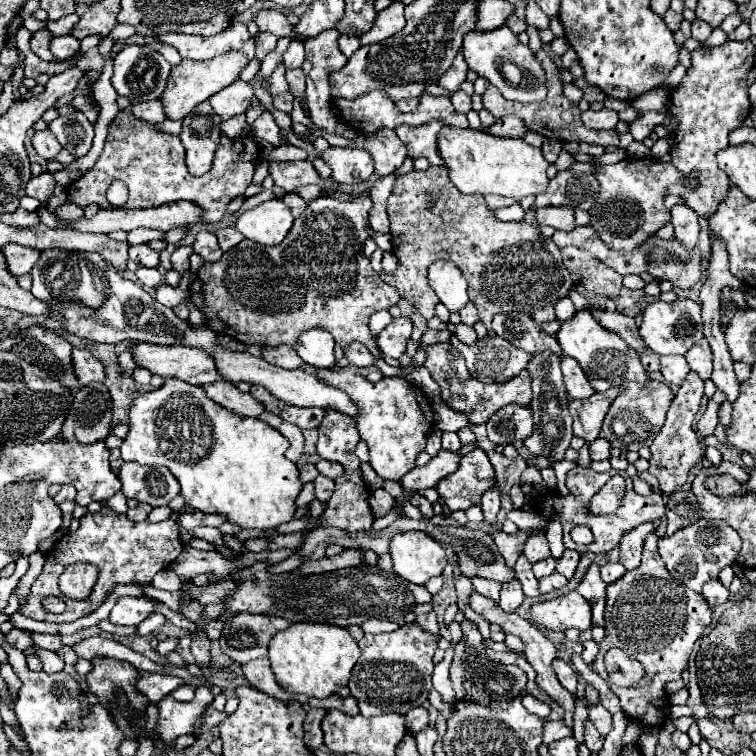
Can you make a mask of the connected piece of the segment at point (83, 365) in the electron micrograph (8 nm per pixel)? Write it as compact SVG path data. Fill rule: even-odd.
M78 347L72 349L72 367L80 385L88 385L92 381L104 379L102 363L88 349L78 349Z

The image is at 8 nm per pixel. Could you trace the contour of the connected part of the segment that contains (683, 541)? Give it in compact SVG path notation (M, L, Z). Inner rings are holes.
M698 519L694 525L690 527L684 527L680 529L678 533L674 533L672 537L662 537L660 543L658 543L658 553L660 557L664 559L666 563L666 569L670 571L670 575L684 583L686 587L690 587L692 591L702 591L702 585L710 579L716 579L718 573L726 567L726 565L732 565L738 557L738 551L740 551L740 535L726 523L726 521L706 521L706 519Z

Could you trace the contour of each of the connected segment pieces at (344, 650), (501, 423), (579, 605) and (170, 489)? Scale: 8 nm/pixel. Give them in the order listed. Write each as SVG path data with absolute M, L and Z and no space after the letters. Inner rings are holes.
M294 623L270 639L268 651L270 667L280 687L290 693L306 693L318 699L324 699L332 693L338 693L340 697L350 695L346 687L350 671L362 655L348 629L328 623Z
M506 405L498 409L486 423L488 439L496 445L520 443L532 433L532 411L526 405Z
M568 591L550 601L534 603L530 609L532 621L552 631L566 631L576 627L580 631L592 627L592 605L576 591Z
M124 463L118 473L122 481L122 493L128 499L136 499L156 505L168 505L180 494L176 477L166 467L148 467L140 463Z

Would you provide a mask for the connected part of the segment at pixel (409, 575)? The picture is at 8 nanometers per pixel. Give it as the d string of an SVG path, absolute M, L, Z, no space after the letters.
M406 531L390 541L394 571L410 583L424 585L446 567L446 553L438 541L422 531Z

